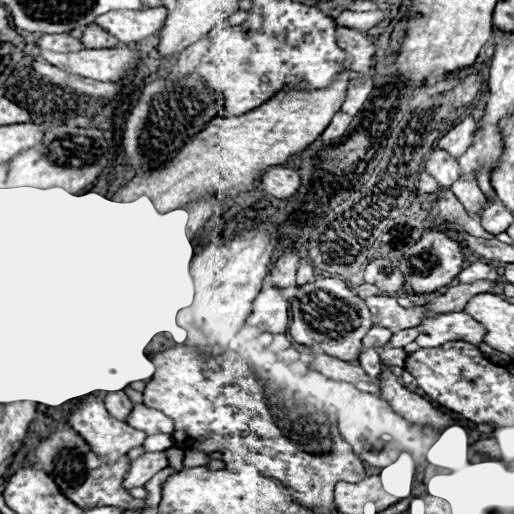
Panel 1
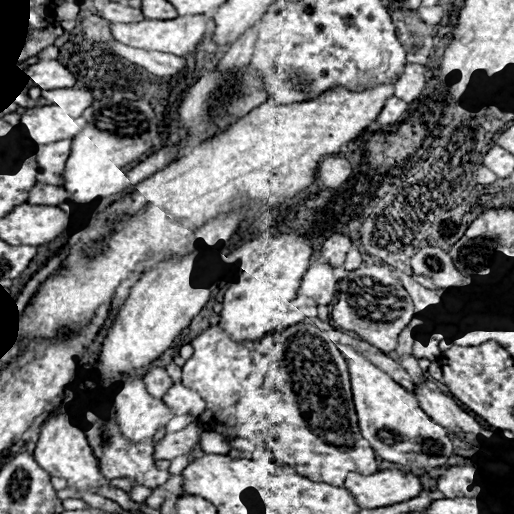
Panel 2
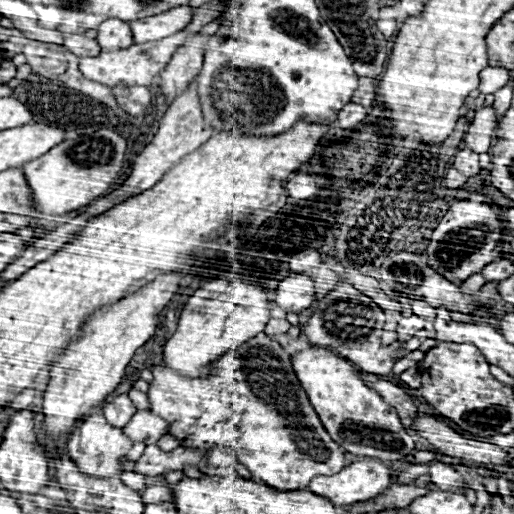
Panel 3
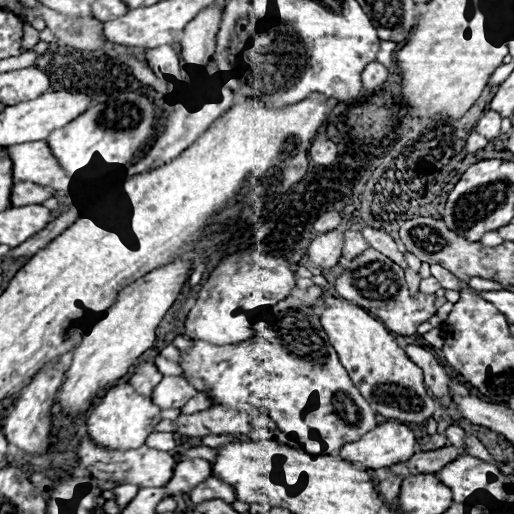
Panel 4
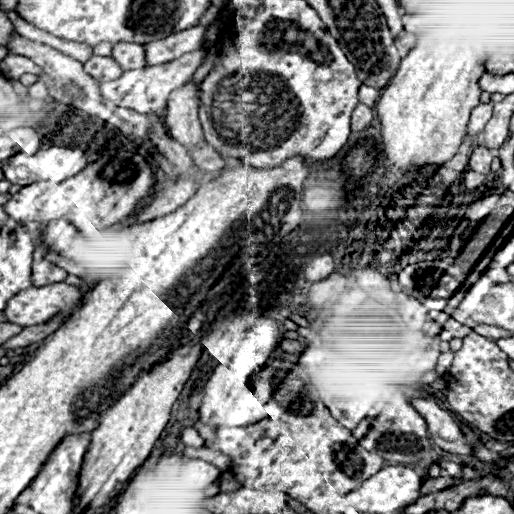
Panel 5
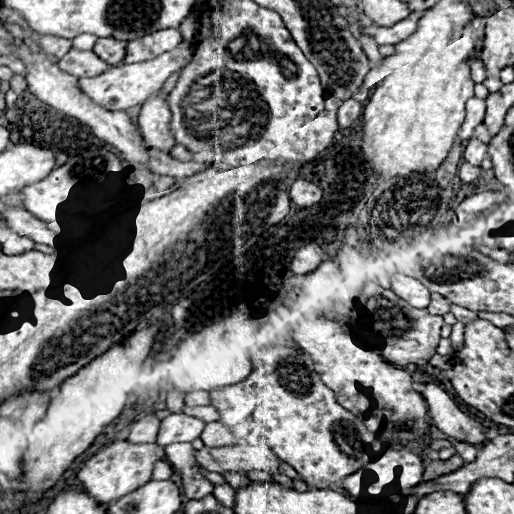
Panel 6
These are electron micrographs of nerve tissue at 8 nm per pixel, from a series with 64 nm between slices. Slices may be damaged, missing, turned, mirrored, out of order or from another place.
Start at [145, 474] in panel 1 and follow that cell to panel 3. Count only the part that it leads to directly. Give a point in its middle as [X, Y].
[155, 463]

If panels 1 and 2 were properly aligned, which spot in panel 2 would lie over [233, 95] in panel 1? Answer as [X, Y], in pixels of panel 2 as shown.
[291, 77]

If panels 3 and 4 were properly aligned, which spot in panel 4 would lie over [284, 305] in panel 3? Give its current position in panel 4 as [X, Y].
[313, 266]

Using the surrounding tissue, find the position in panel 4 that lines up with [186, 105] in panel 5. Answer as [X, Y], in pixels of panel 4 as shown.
[199, 40]

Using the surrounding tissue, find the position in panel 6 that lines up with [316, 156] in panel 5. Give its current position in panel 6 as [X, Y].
[305, 153]

